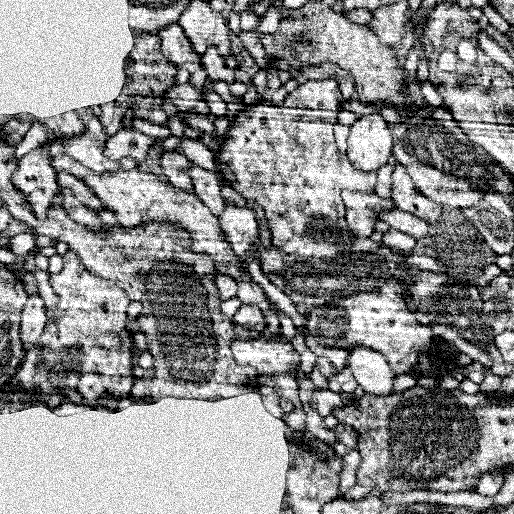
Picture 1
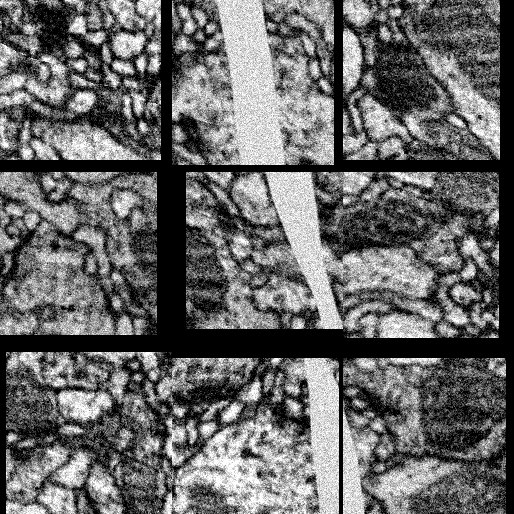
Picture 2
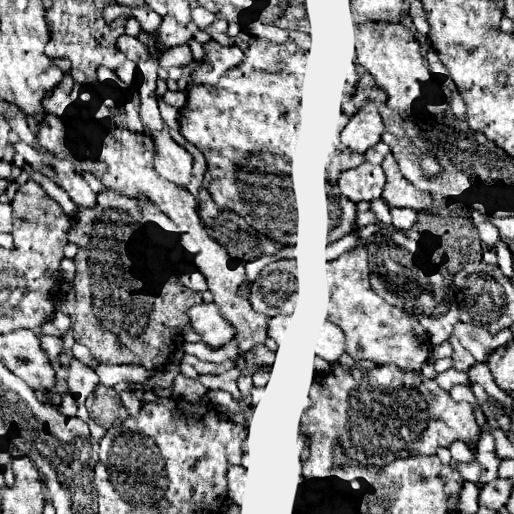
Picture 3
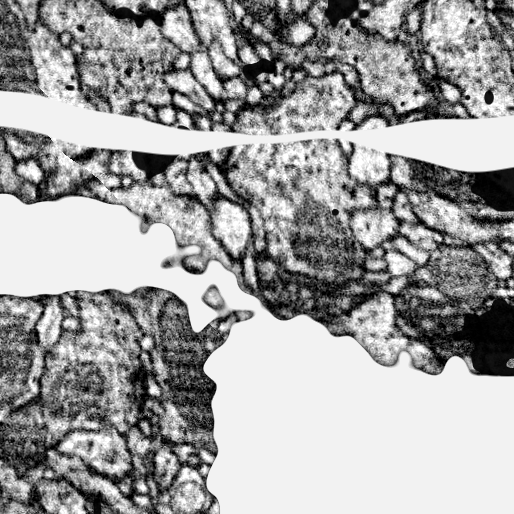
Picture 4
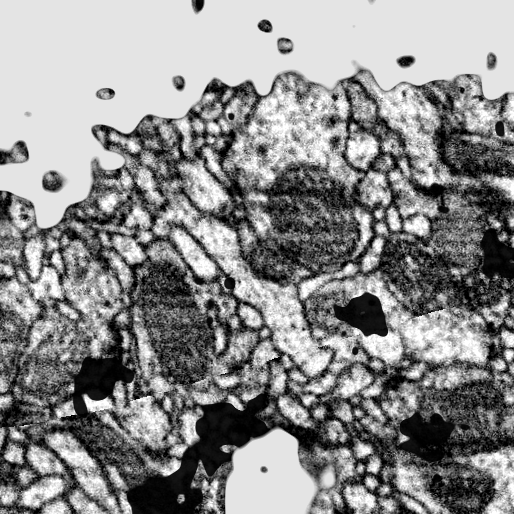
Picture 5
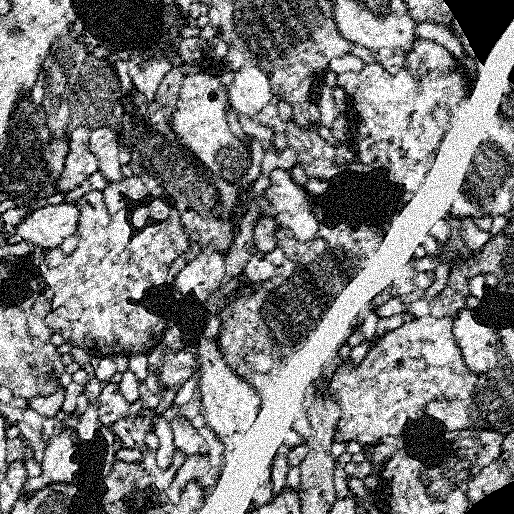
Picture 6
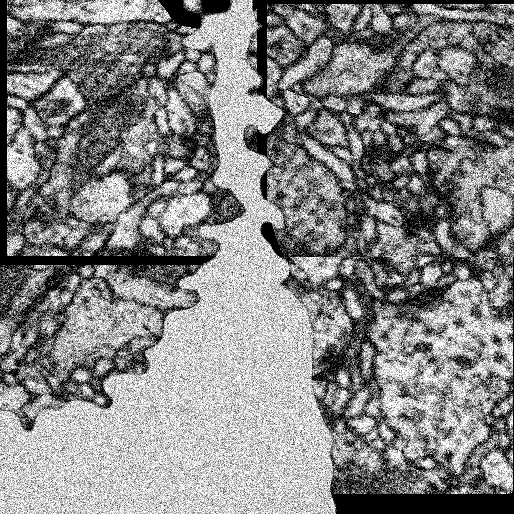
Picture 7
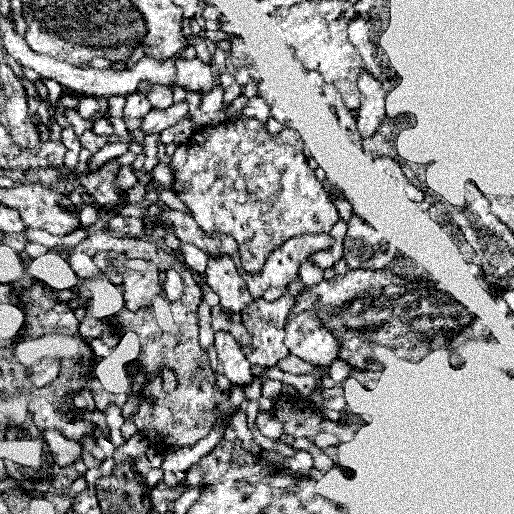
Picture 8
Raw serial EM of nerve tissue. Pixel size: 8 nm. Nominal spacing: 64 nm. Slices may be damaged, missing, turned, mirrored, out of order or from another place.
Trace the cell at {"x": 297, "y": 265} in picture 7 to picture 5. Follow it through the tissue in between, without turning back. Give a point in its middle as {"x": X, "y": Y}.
{"x": 313, "y": 359}

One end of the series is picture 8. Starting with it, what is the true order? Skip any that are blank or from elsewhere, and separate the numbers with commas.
8, 7, 2, 6, 1, 4, 3, 5

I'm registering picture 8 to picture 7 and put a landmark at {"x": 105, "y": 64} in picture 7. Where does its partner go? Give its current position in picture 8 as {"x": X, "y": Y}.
{"x": 459, "y": 235}

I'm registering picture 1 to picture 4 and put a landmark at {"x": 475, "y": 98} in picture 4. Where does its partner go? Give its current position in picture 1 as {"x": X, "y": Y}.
{"x": 471, "y": 117}

